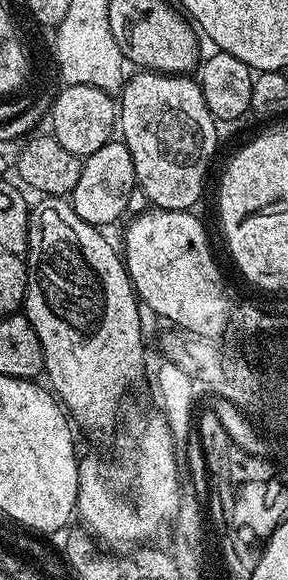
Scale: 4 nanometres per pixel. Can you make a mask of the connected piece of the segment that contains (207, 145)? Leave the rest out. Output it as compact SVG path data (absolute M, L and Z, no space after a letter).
M143 69L136 74L139 75L131 74L122 85L117 126L121 142L126 144L128 153L132 153L137 190L145 193L147 204L159 211L190 211L202 195L206 170L218 147L219 124L210 116L208 105L204 105L197 78L189 74L162 74Z

